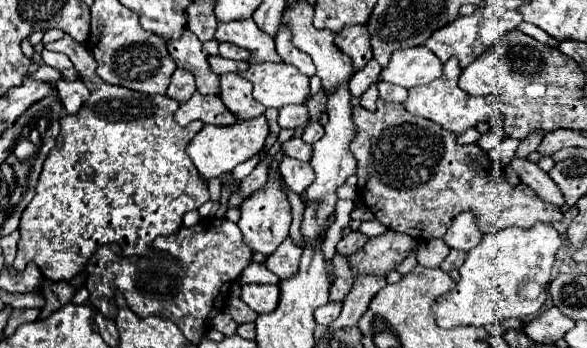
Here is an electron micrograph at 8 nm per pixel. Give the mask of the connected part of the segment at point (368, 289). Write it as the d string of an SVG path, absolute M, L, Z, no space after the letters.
M367 275L367 277L357 277L353 283L351 293L347 295L347 299L343 301L343 311L341 315L329 325L329 331L333 329L343 329L343 327L355 327L357 321L361 319L361 315L365 313L365 309L369 307L369 301L375 297L375 293L379 289L383 289L387 285L385 277L375 277L375 275Z

